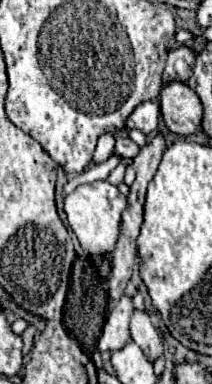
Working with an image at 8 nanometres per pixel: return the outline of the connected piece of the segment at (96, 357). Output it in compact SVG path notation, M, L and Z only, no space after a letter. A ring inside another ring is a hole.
M122 295L120 301L114 305L114 309L108 315L108 319L104 323L104 329L102 329L102 337L98 339L98 349L92 355L92 361L96 365L100 365L100 353L102 351L122 349L126 345L126 341L130 341L128 321L130 321L132 311L134 311L132 299L128 295Z

